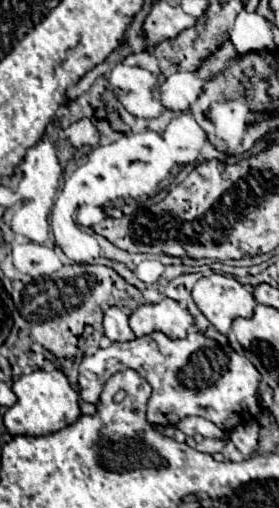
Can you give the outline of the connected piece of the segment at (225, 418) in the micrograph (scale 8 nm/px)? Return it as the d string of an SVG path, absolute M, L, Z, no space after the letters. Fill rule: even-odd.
M190 330L188 332L188 336L186 338L182 338L182 340L170 340L166 334L162 334L162 332L154 332L154 334L146 334L146 336L142 336L142 338L134 338L134 340L130 340L130 342L124 342L124 344L120 344L120 342L112 342L108 348L98 348L98 352L96 354L92 354L92 356L86 356L86 358L82 358L82 362L80 362L80 368L78 368L78 384L80 384L80 396L82 396L82 400L84 402L96 402L98 400L98 394L100 394L100 390L102 390L102 386L104 386L104 382L112 376L112 374L116 374L116 372L120 372L120 370L126 370L126 368L132 368L132 370L136 370L136 372L140 372L146 380L148 380L148 384L152 386L152 396L150 396L150 402L148 402L148 422L152 422L152 424L160 424L160 414L164 414L166 418L168 418L168 422L170 424L178 424L178 420L182 420L182 418L186 418L186 416L202 416L202 418L206 418L206 420L212 420L214 424L218 424L218 426L224 426L224 428L236 428L238 424L242 424L242 420L244 418L252 418L252 416L258 416L260 414L260 398L258 398L258 384L260 384L260 372L254 368L254 364L250 364L250 360L246 360L242 354L238 354L238 352L234 352L230 346L220 346L220 350L226 350L226 356L230 356L230 364L226 364L226 372L222 372L222 370L214 370L216 368L216 364L212 364L212 352L206 348L206 344L214 344L216 340L208 340L206 336L202 336L198 330ZM182 368L184 368L184 378L186 378L186 382L188 384L198 384L198 386L202 386L206 380L210 380L210 378L218 378L220 376L220 372L222 372L222 380L214 380L214 384L210 384L210 388L182 388L182 380L178 380L178 372L182 372Z

